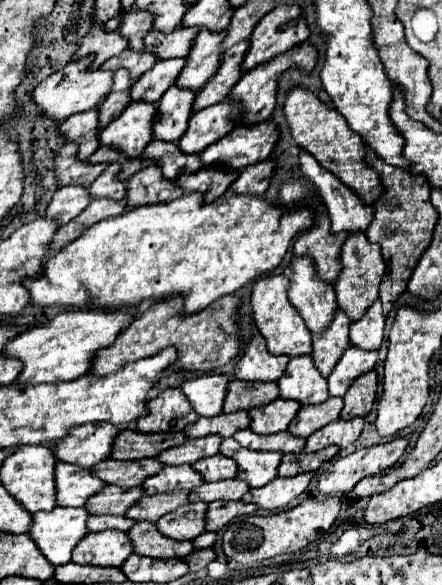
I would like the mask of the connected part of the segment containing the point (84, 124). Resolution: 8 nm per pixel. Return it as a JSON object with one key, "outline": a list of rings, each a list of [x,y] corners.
{"outline":[[[97,108],[69,116],[65,122],[61,122],[57,126],[57,130],[59,130],[59,136],[63,136],[67,142],[77,144],[77,158],[79,160],[87,160],[99,148]]]}

